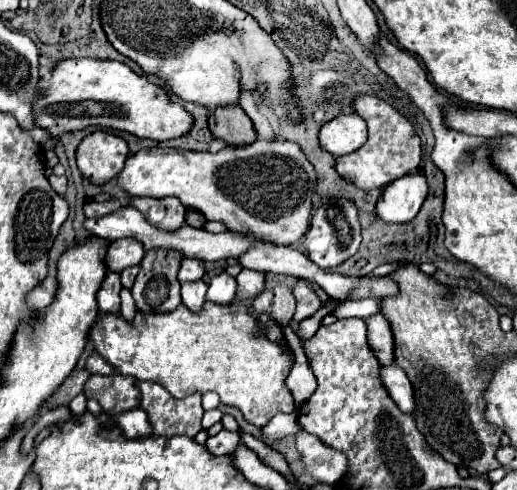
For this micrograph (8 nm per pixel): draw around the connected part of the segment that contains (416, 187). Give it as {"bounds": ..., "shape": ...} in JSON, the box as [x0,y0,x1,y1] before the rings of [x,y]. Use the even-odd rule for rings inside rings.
{"bounds":[376,174,428,222],"shape":[[[406,174],[386,186],[376,204],[376,212],[384,222],[410,222],[428,198],[428,180],[422,174]]]}

